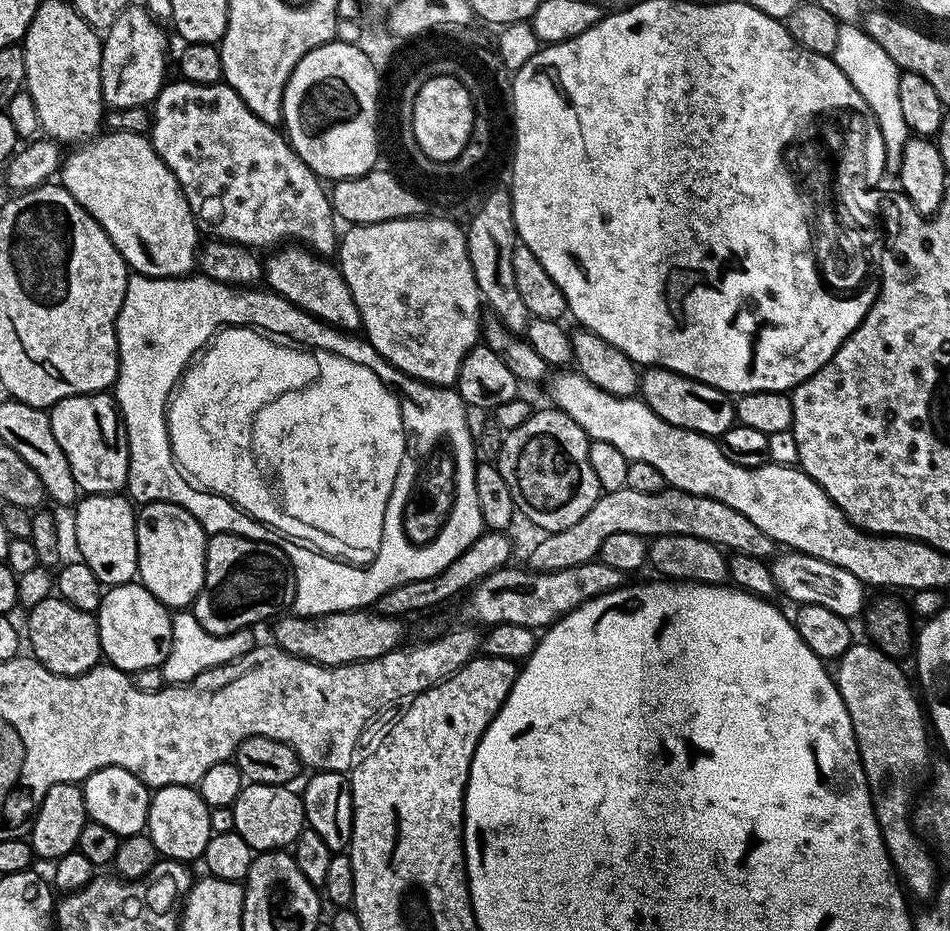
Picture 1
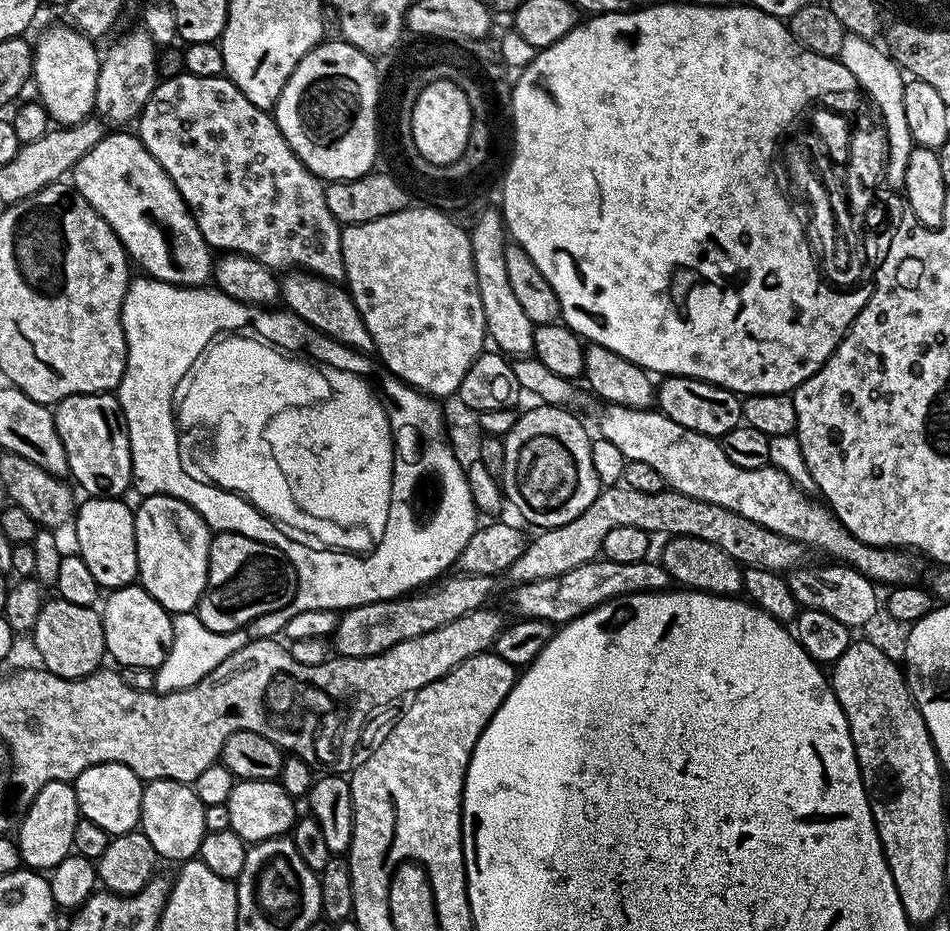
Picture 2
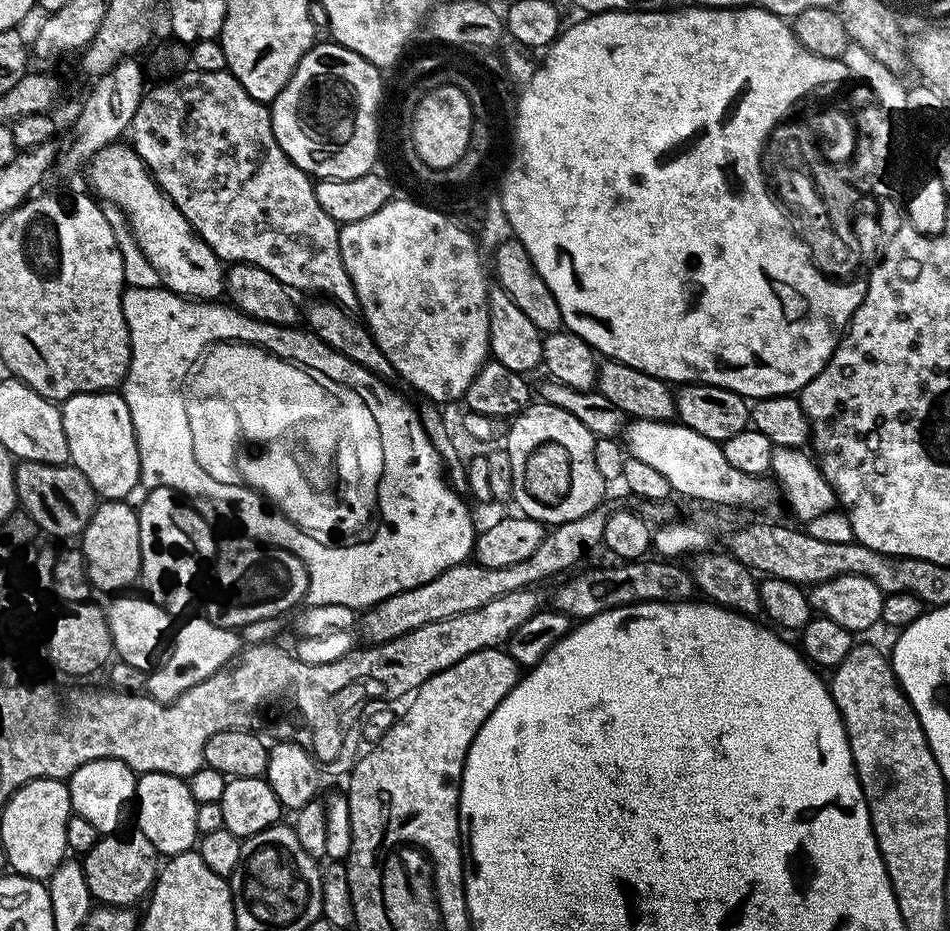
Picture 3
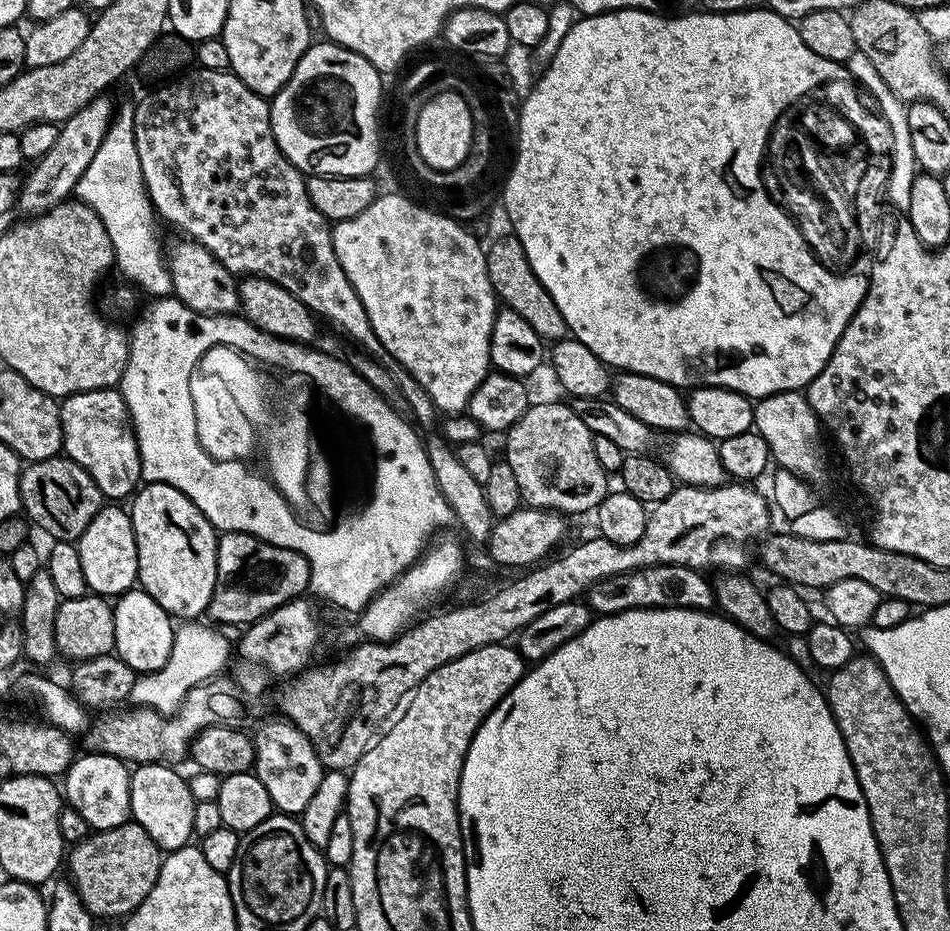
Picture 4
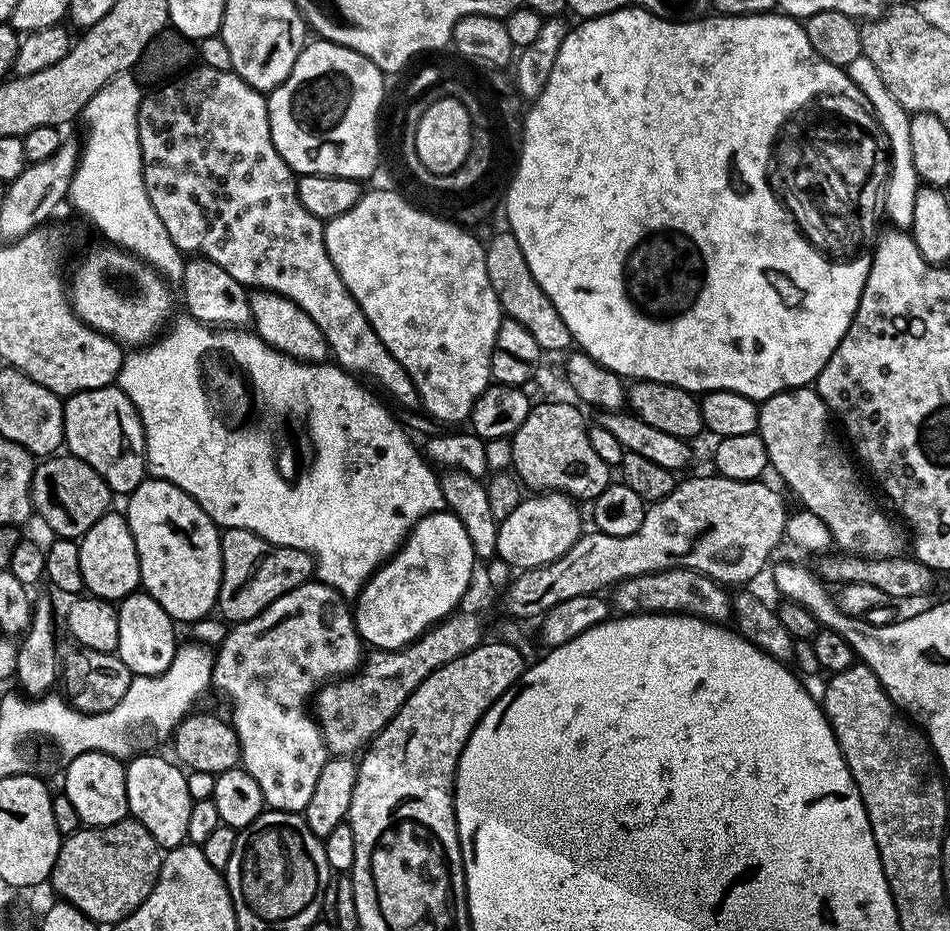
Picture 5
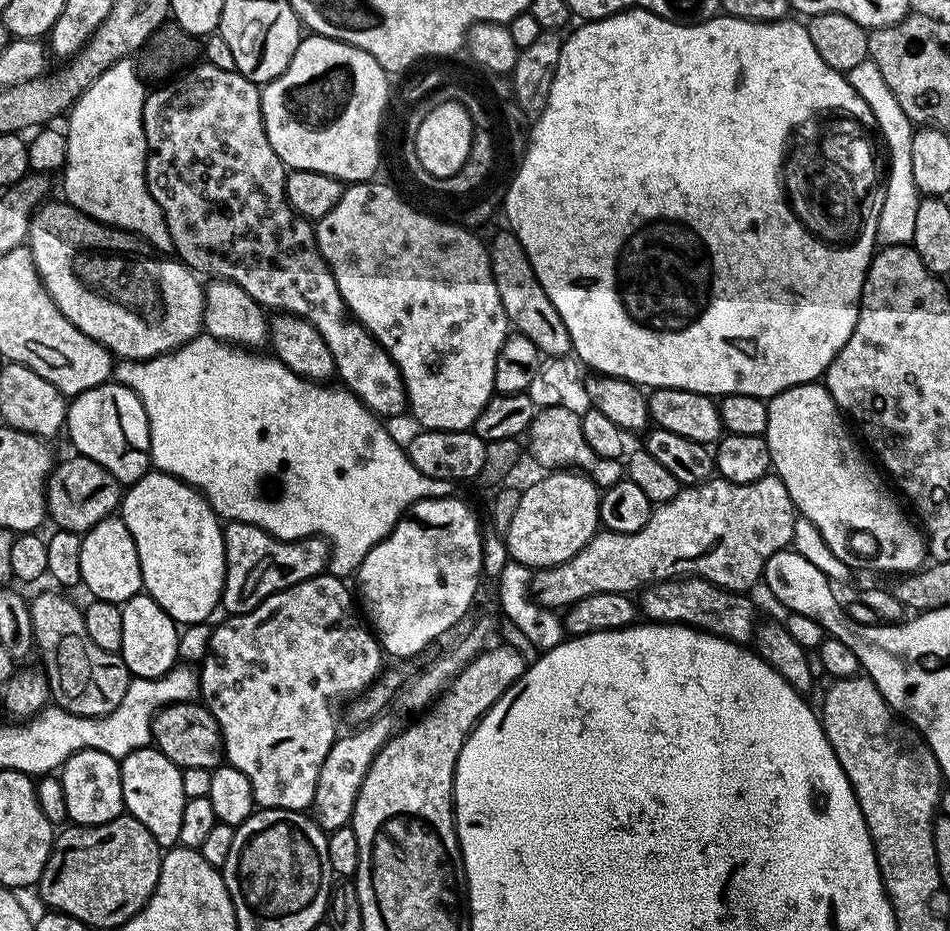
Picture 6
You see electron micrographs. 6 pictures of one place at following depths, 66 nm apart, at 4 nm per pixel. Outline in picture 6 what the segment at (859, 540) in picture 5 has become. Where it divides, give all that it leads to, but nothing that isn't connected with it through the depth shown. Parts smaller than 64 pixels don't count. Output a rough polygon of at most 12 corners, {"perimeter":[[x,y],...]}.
{"perimeter":[[823,383],[767,401],[771,471],[856,570],[926,537]]}

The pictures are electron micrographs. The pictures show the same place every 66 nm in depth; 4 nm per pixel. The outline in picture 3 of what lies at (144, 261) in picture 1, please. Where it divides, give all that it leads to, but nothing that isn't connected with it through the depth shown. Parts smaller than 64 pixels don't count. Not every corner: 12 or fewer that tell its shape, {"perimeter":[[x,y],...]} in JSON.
{"perimeter":[[135,148],[92,157],[91,191],[128,217],[163,287],[225,295],[225,265]]}

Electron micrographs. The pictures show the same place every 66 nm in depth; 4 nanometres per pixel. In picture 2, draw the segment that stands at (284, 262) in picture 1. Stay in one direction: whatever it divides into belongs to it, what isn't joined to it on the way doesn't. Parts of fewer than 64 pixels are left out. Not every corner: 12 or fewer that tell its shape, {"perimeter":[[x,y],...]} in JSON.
{"perimeter":[[312,272],[280,280],[287,311],[355,352],[374,338],[347,287]]}

